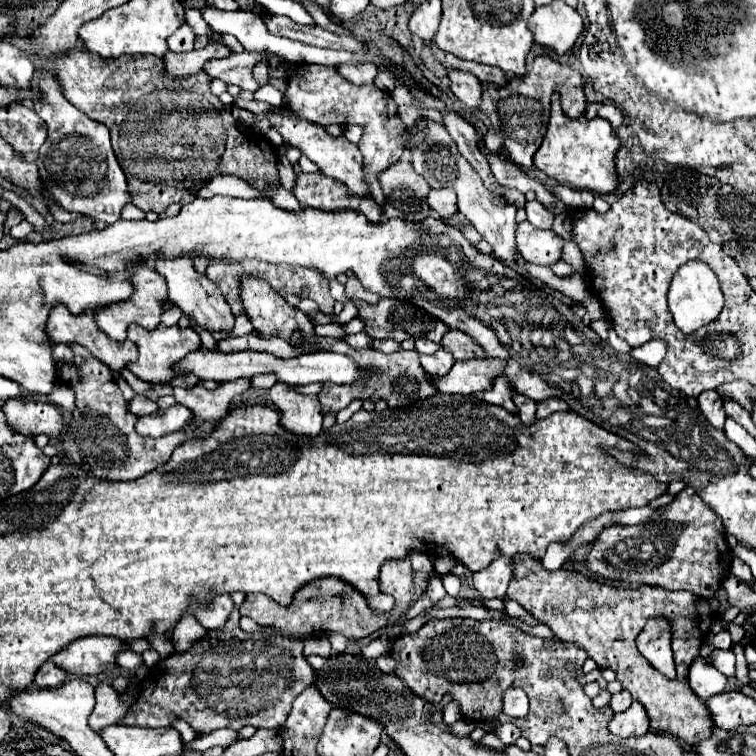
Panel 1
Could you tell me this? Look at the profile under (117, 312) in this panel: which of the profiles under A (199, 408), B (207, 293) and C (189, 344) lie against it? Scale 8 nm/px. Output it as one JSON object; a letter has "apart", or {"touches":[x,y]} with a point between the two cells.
{"A":"apart","B":{"touches":[164,280]},"C":{"touches":[140,326]}}

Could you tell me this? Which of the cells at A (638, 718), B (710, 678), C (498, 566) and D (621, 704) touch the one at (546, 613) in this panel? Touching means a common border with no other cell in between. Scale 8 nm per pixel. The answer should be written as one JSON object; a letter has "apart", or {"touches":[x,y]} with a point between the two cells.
{"A":{"touches":[645,711]},"B":{"touches":[688,683]},"C":{"touches":[512,576]},"D":{"touches":[628,692]}}

